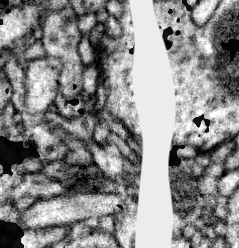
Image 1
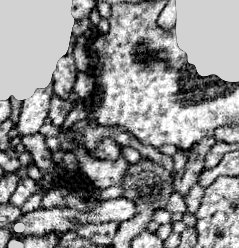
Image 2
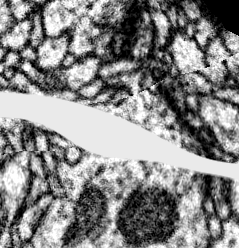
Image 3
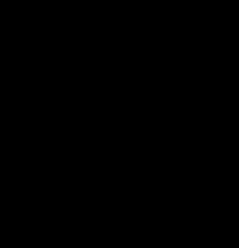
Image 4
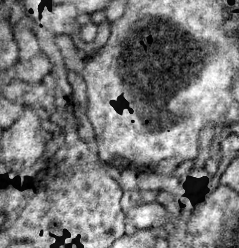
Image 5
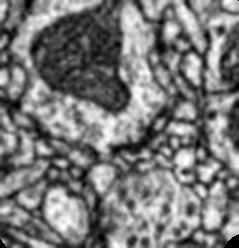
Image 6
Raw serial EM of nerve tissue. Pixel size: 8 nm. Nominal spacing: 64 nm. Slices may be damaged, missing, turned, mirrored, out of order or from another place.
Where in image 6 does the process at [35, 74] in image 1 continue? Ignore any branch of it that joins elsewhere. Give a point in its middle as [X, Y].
[67, 214]

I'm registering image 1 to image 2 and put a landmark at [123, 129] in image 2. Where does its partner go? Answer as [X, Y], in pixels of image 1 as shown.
[121, 124]

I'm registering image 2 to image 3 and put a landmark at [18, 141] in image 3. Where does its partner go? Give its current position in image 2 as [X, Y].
[195, 178]

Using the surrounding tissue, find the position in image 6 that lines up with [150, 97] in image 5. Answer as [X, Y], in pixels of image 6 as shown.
[104, 81]

